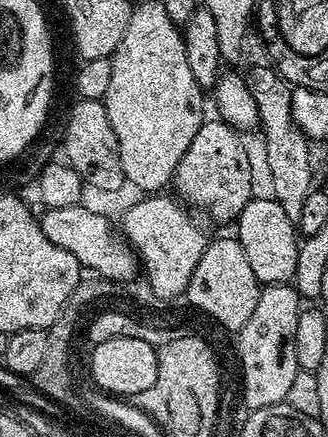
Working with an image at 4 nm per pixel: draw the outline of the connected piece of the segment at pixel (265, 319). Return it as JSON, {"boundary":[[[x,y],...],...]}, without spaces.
{"boundary":[[[273,283],[261,290],[250,321],[240,327],[236,347],[244,370],[244,403],[248,409],[274,407],[287,400],[290,385],[300,370],[298,357],[294,357],[294,333],[298,330],[301,310],[302,298],[294,286]]]}

